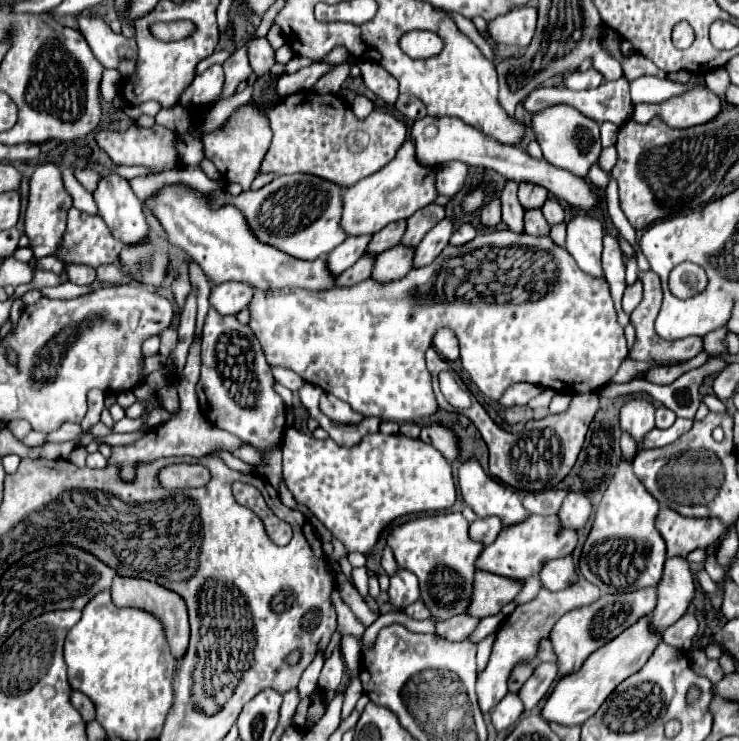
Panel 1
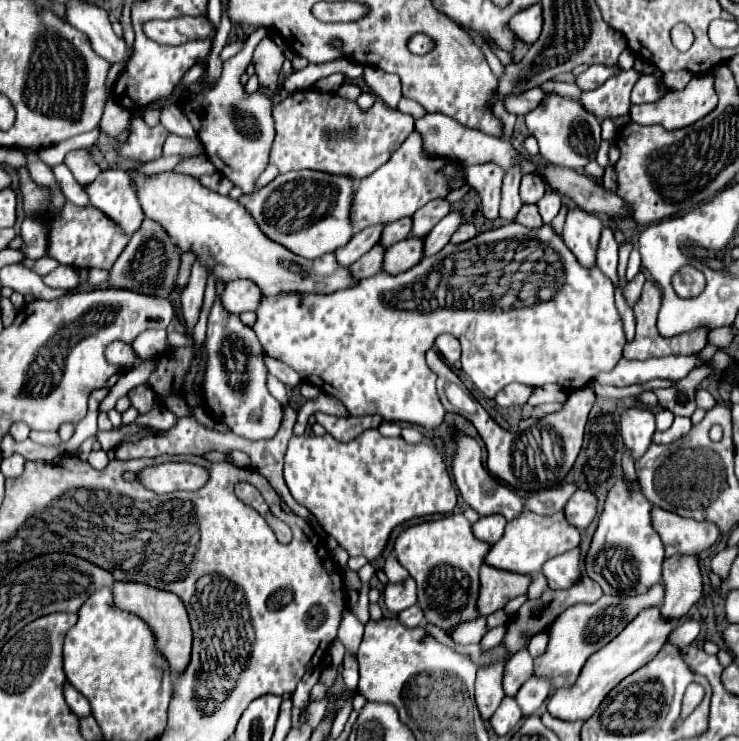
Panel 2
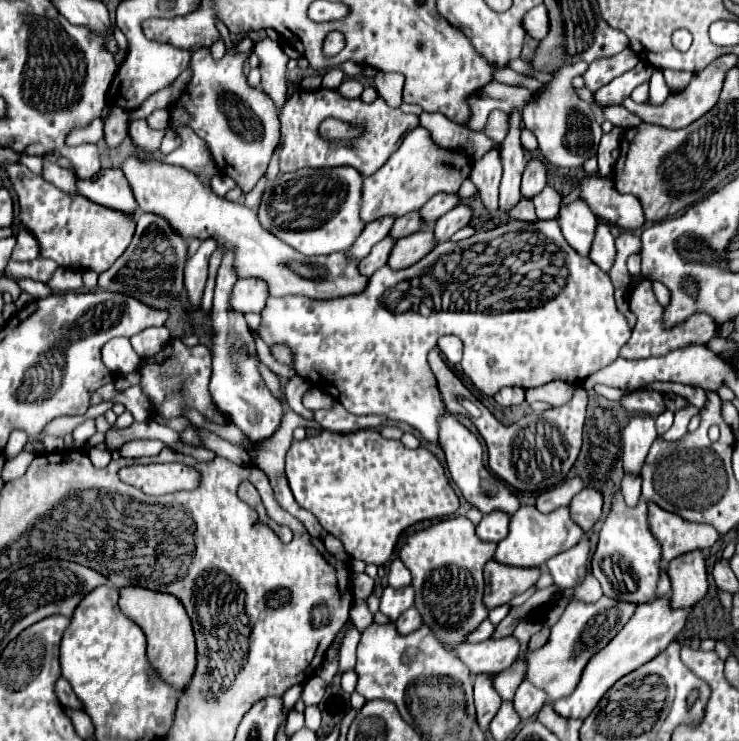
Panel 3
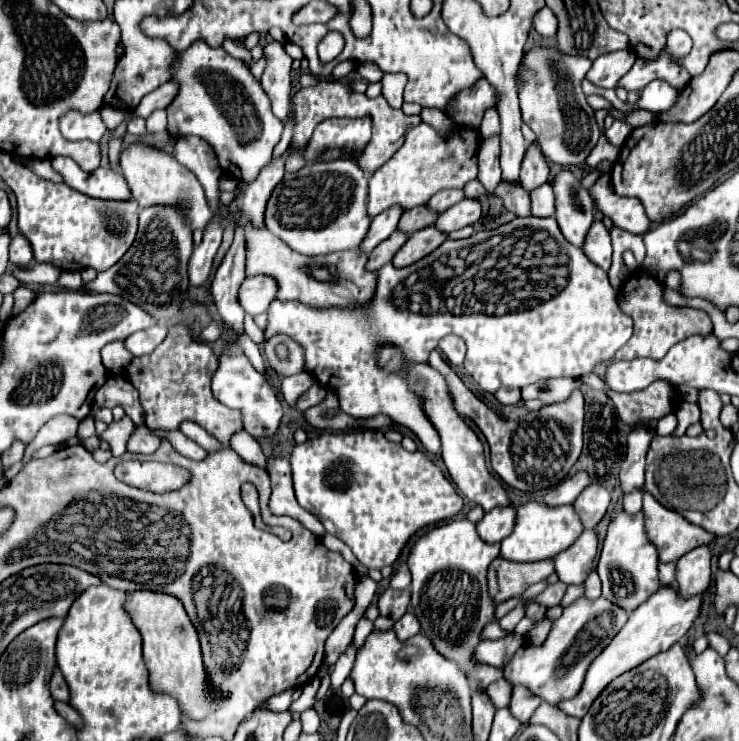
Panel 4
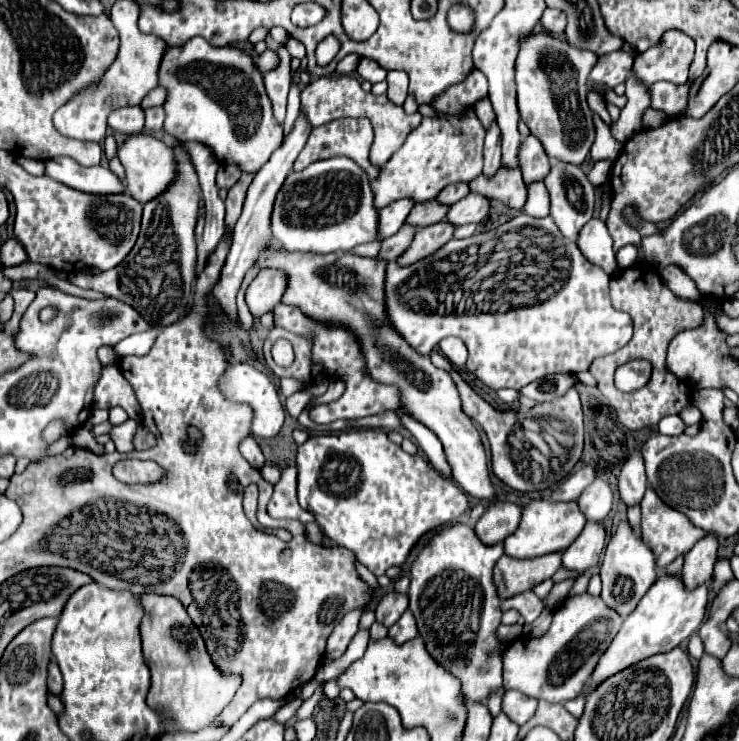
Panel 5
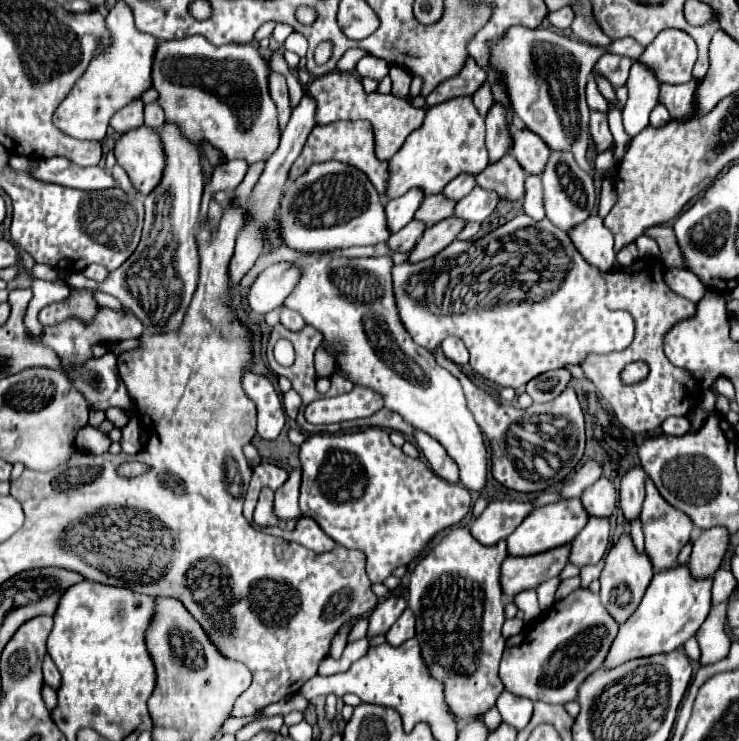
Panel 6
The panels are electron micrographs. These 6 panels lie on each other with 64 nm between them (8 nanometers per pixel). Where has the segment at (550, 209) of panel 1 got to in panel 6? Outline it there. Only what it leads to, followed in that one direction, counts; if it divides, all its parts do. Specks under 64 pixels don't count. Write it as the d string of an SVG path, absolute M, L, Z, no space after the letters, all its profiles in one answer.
M526 176L524 184L524 212L534 218L542 220L544 218L544 206L542 206L542 182L540 176Z

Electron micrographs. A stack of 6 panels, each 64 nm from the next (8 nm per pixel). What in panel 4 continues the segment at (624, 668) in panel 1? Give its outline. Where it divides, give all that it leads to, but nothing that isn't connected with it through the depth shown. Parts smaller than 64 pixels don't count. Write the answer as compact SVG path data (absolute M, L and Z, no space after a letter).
M660 586L644 604L640 604L628 618L628 622L624 624L624 628L612 638L612 642L602 650L602 654L592 662L592 666L588 668L586 680L582 690L572 698L572 700L564 700L558 706L574 716L574 718L582 718L590 704L594 702L594 698L620 674L636 668L638 664L642 664L644 660L656 656L658 652L668 650L672 644L678 644L682 636L686 636L686 632L694 626L694 622L700 616L700 606L702 606L702 598L704 594L696 594L690 598L682 598L678 594L676 586Z

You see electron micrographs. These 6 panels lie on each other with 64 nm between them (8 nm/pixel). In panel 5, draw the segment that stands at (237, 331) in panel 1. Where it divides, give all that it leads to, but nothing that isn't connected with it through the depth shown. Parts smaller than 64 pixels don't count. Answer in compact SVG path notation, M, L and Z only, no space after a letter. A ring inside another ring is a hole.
M300 112L296 122L294 122L294 128L290 130L290 134L284 136L282 146L270 156L270 160L262 166L262 170L258 170L258 174L254 176L254 182L248 188L244 210L242 210L242 214L240 214L236 226L234 226L234 240L232 240L226 264L222 268L220 282L214 288L214 298L218 298L218 302L222 304L224 312L230 318L236 318L236 292L242 284L244 274L254 266L254 262L258 260L258 254L262 254L266 244L274 242L274 236L272 236L272 230L270 230L270 210L274 208L274 198L278 196L278 190L282 188L282 182L292 172L292 164L294 164L296 156L300 154L300 150L304 148L308 136L310 136L310 130L312 130L312 126L310 126L310 122L306 122L306 112ZM232 364L226 372L226 376L220 382L220 388L224 390L224 394L234 400L234 402L246 402L252 406L254 410L254 422L252 422L252 434L258 438L274 438L282 424L284 424L284 408L282 402L278 398L276 386L270 382L270 378L262 372L258 372L256 368L248 366L248 364Z

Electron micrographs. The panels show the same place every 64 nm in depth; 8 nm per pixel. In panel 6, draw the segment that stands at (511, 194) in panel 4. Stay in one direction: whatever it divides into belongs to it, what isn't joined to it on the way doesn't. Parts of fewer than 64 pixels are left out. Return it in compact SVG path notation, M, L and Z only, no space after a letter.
M508 152L504 158L488 164L486 170L478 174L478 184L486 190L496 190L506 200L520 200L524 196L524 178L526 172Z

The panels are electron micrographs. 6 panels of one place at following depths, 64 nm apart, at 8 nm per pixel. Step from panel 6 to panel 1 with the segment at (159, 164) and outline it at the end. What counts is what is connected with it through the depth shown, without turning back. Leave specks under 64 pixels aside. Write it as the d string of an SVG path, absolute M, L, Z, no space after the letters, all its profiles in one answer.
M176 182L160 188L144 206L158 218L170 244L190 256L208 276L212 284L222 284L228 280L238 280L252 284L260 290L278 288L304 288L304 290L330 290L336 286L336 276L328 272L326 258L316 258L312 262L290 258L274 246L258 242L258 236L250 226L246 226L244 214L236 206L214 208L210 196L204 192Z

